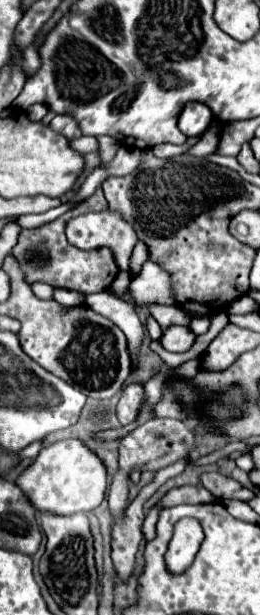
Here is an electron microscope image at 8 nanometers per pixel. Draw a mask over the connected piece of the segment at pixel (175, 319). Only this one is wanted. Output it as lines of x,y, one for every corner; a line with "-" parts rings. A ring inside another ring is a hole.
152,304
148,310
164,330
172,325
188,326
193,318
191,314
176,305

